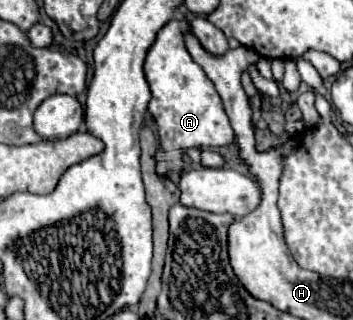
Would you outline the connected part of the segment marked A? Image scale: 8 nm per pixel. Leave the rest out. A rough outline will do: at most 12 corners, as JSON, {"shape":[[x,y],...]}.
{"shape":[[177,19],[145,59],[159,175],[235,135]]}

